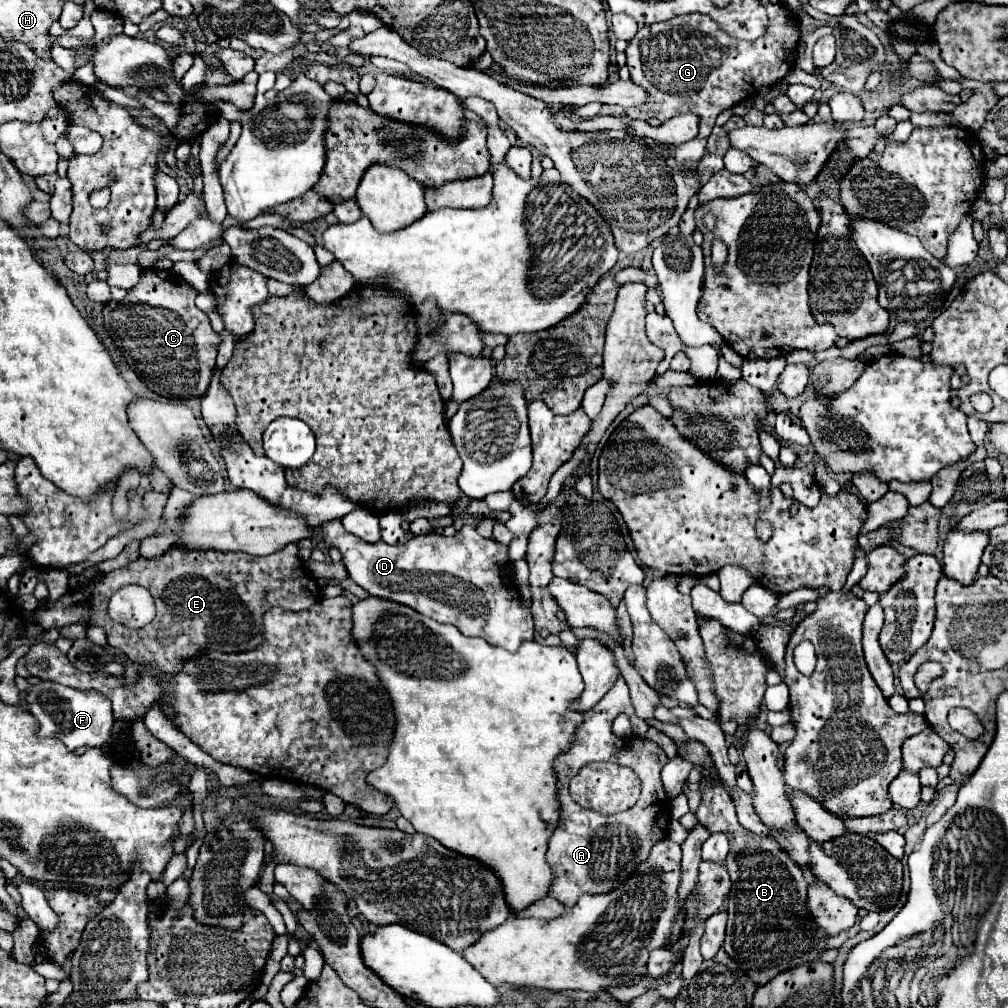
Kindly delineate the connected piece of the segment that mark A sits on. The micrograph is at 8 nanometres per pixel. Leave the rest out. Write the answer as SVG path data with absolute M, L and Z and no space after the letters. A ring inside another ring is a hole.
M618 678L618 682L606 692L606 696L584 714L584 722L576 730L576 740L572 748L566 754L560 754L554 762L558 774L558 796L562 798L562 816L558 828L550 838L546 860L552 866L554 874L550 896L568 908L572 908L582 894L606 894L606 890L614 890L614 886L620 886L620 870L626 864L638 866L640 862L644 862L654 842L668 836L670 798L666 796L660 780L660 770L668 762L668 756L658 744L650 740L630 740L614 736L612 722L620 714L634 714L630 692L622 678ZM604 760L632 768L642 780L642 794L636 806L614 816L602 816L592 810L580 808L568 792L570 778L576 776L584 764Z

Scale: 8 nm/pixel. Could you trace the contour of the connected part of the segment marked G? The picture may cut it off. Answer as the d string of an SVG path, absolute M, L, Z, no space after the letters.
M766 2L766 10L770 26L766 34L754 42L742 42L728 36L710 16L704 14L684 14L652 26L642 26L636 38L628 42L626 66L632 82L646 90L648 100L642 106L624 110L624 114L634 120L658 118L664 122L678 114L692 112L700 118L698 136L706 140L722 110L756 96L760 88L778 84L794 66L792 56L796 60L800 40L794 12L784 2Z

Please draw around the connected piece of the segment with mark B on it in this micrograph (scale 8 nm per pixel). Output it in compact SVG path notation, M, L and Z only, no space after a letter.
M702 770L700 792L702 802L696 810L698 822L712 834L724 832L730 840L726 868L734 884L728 894L726 954L740 964L740 970L754 980L756 986L768 984L784 970L820 960L822 952L828 950L824 942L828 934L818 928L808 928L814 926L814 920L806 910L808 882L802 876L802 870L798 870L790 856L782 856L776 842L768 840L766 844L762 836L740 826L730 794L722 790L722 786L714 786L714 774L710 774L710 770Z

